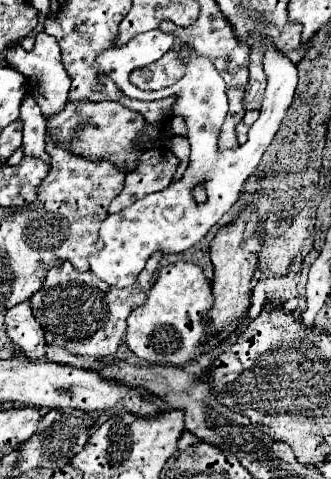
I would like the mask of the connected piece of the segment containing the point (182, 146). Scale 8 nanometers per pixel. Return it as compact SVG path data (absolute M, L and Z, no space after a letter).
M172 136L172 140L168 142L168 148L174 152L174 156L178 158L178 168L176 168L176 174L174 178L178 180L182 176L182 172L186 172L188 168L188 154L190 154L190 144L184 136Z

